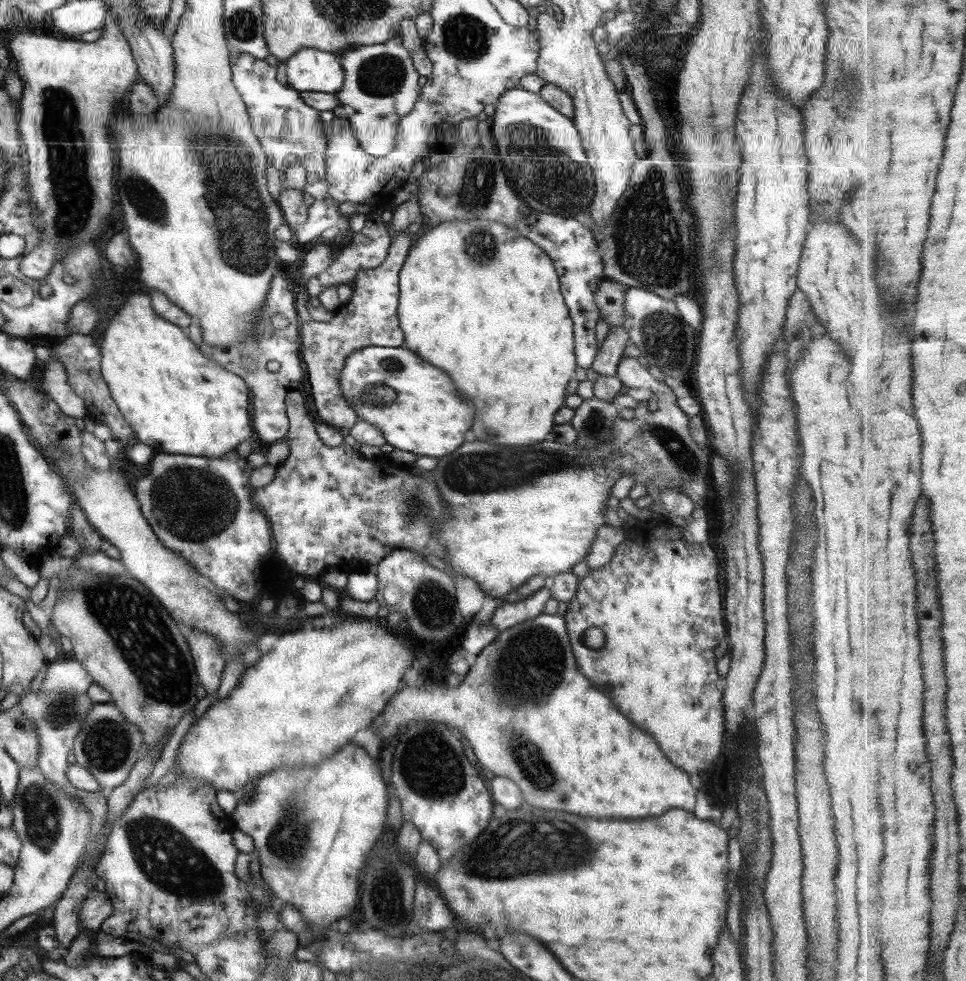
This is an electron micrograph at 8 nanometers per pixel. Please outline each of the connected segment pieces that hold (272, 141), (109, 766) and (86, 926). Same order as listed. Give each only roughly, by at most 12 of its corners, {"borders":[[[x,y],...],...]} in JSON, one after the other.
{"borders":[[[236,51],[234,86],[253,133],[282,175],[306,169],[316,201],[294,233],[352,231],[328,194],[325,128],[277,68]],[[96,703],[76,735],[77,763],[107,794],[128,778],[142,729]],[[92,890],[79,910],[89,934],[113,913],[107,892]]]}

